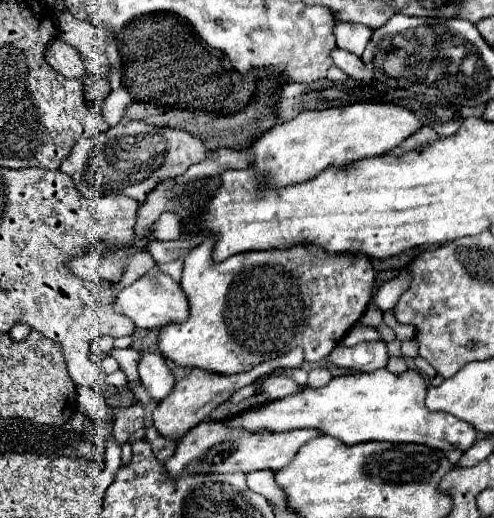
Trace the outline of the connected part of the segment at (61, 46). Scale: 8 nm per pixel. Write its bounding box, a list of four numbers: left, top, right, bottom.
[45,37,87,79]

